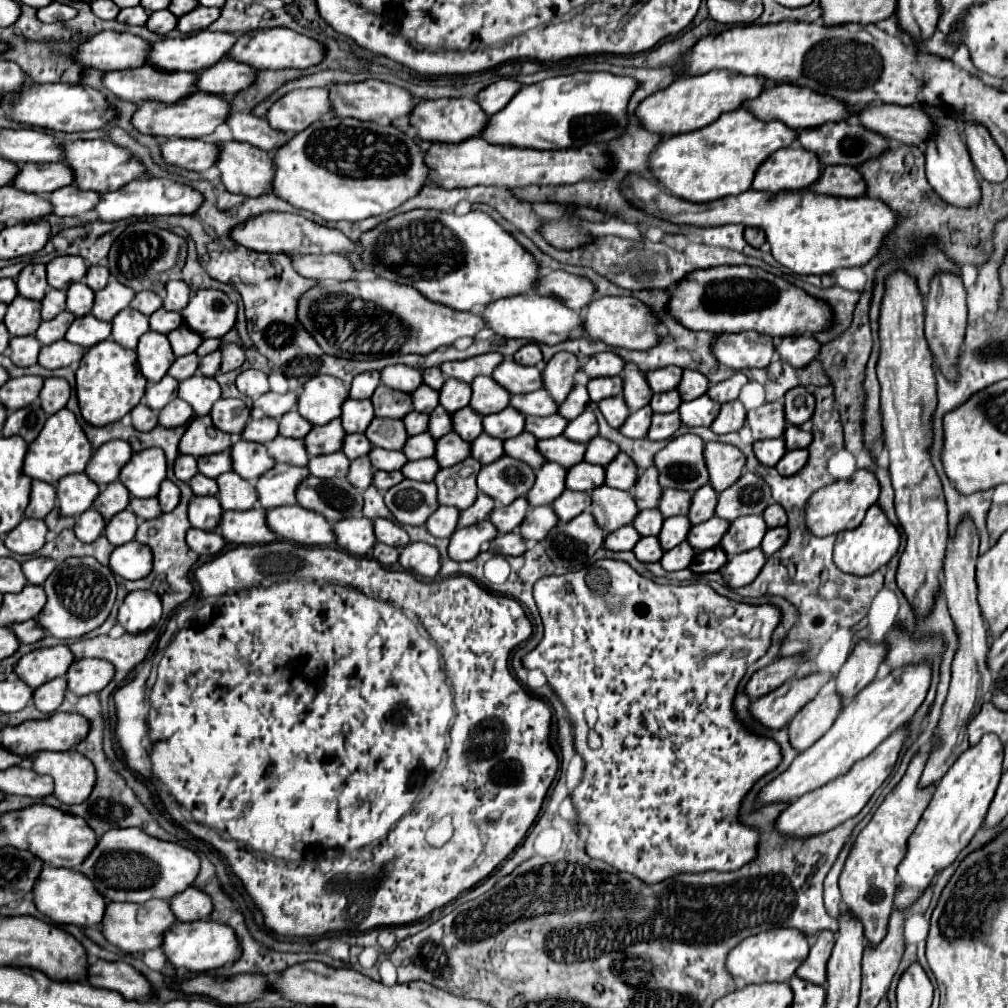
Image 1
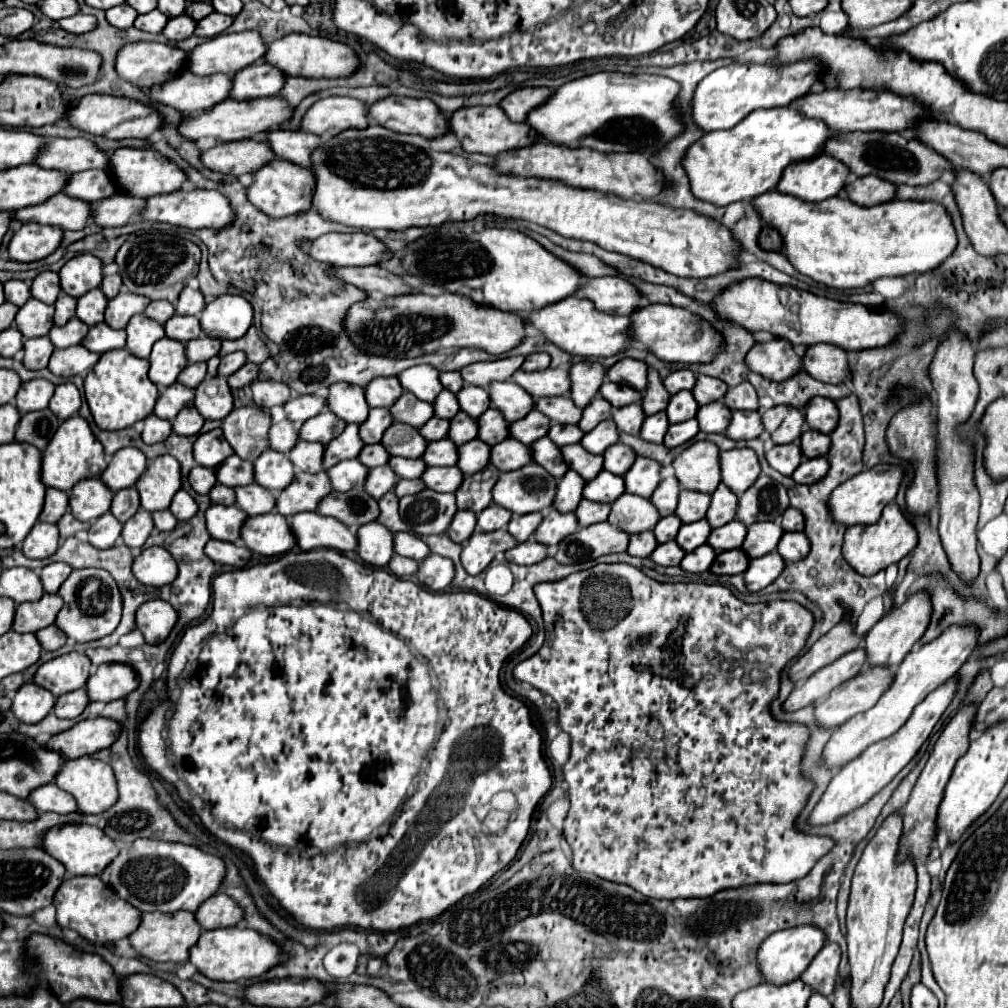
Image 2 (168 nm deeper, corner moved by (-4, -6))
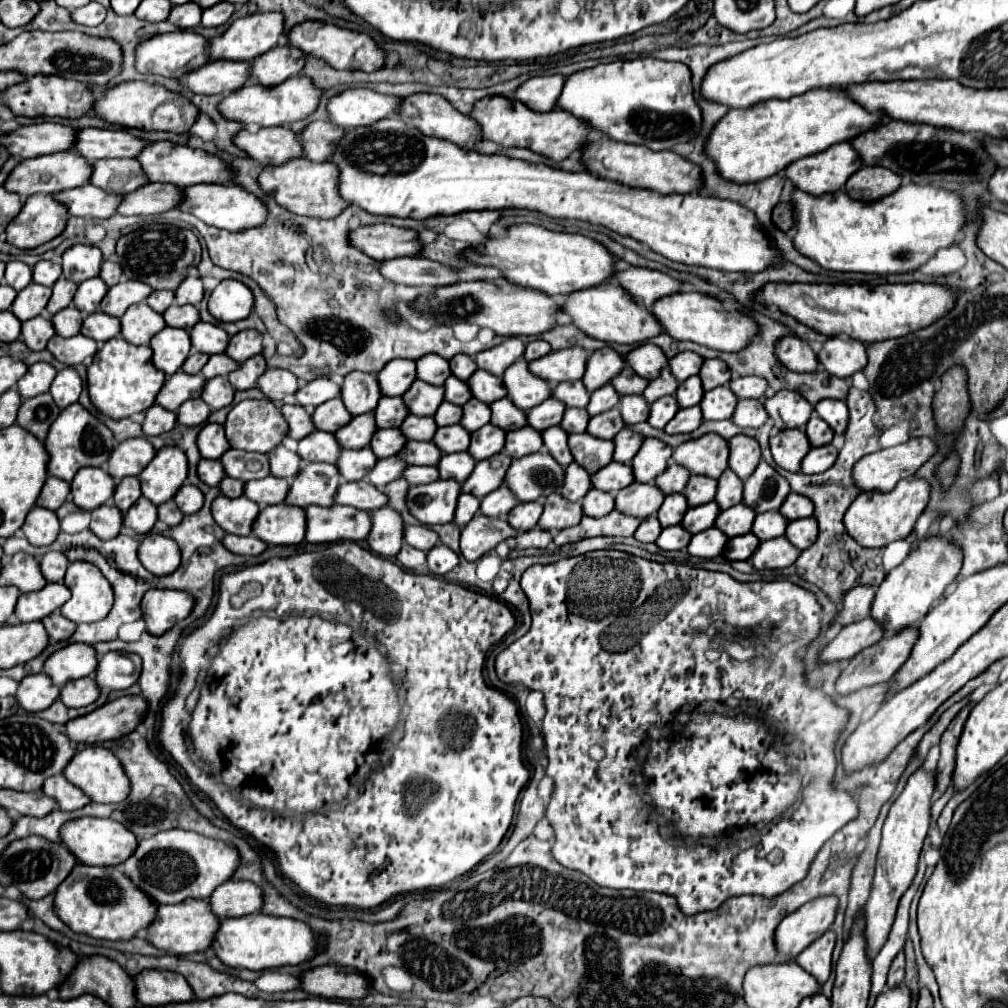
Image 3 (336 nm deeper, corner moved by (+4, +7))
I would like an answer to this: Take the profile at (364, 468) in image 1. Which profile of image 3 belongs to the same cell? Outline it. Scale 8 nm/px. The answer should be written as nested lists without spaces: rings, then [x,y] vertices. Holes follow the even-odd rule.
[[[398,456],[382,458],[382,460],[378,460],[376,466],[370,470],[368,478],[370,478],[370,482],[372,482],[376,488],[384,490],[386,484],[390,484],[392,480],[398,480],[398,478],[404,474],[406,466],[408,466],[408,464],[406,464],[402,458],[398,458]]]

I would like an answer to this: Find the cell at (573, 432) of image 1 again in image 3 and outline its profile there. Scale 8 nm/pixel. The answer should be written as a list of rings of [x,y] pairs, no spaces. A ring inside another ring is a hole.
[[[618,406],[612,408],[610,412],[602,412],[598,416],[592,416],[590,418],[590,424],[588,424],[588,432],[596,438],[614,438],[626,424],[622,422],[622,416],[620,416],[620,410]]]

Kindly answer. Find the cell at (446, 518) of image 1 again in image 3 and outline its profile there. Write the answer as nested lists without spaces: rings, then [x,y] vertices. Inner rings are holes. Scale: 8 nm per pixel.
[[[460,494],[454,522],[464,528],[464,526],[472,520],[472,516],[474,516],[478,510],[480,510],[480,500],[478,500],[478,498],[474,498],[472,494]]]

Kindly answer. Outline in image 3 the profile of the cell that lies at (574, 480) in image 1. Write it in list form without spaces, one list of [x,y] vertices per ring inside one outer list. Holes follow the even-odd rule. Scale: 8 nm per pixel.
[[[610,462],[592,476],[592,486],[604,492],[618,492],[632,482],[634,474],[630,474],[630,464],[620,464],[620,462]]]

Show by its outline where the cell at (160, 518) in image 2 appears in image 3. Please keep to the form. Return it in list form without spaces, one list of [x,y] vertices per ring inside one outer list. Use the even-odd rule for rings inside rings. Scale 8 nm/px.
[[[168,500],[162,506],[158,506],[158,518],[168,526],[178,526],[184,520],[184,514],[178,512],[178,506],[174,500]]]

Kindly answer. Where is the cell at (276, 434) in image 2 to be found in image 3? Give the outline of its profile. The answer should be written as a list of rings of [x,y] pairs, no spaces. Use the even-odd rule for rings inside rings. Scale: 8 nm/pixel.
[[[284,404],[282,406],[282,414],[290,426],[290,438],[294,440],[302,440],[306,438],[310,432],[316,430],[314,422],[312,422],[312,414],[304,408],[304,406],[292,406],[292,404]]]

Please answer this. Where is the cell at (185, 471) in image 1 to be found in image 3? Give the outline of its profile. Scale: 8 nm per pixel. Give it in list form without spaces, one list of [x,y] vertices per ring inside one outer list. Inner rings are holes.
[[[202,458],[200,464],[198,464],[198,476],[208,486],[218,486],[218,482],[222,482],[226,472],[222,470],[222,462],[218,462],[218,460],[204,460]]]

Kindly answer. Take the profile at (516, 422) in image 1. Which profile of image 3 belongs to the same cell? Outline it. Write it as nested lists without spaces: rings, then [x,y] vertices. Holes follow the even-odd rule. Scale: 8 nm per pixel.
[[[548,398],[546,402],[534,406],[526,416],[528,416],[528,424],[534,426],[536,430],[546,430],[550,426],[558,426],[558,422],[562,422],[562,414],[564,414],[564,406],[562,402],[558,402],[556,398]]]

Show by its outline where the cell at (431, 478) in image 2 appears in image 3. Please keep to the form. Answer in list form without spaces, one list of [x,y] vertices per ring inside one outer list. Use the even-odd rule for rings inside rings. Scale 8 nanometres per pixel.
[[[456,452],[456,454],[444,454],[438,470],[440,478],[454,478],[456,482],[464,482],[476,466],[476,460],[470,458],[470,452]]]

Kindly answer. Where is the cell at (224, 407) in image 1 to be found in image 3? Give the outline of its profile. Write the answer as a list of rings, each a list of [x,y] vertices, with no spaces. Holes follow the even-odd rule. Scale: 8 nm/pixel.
[[[242,400],[230,410],[224,428],[232,448],[246,452],[260,452],[260,454],[272,452],[288,436],[288,424],[284,422],[282,412],[270,400]]]

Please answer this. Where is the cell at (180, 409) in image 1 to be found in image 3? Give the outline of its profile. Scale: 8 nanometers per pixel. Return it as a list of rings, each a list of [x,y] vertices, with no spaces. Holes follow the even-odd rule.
[[[202,398],[188,400],[178,408],[178,422],[184,426],[202,426],[208,422],[208,416],[212,414],[210,406]]]

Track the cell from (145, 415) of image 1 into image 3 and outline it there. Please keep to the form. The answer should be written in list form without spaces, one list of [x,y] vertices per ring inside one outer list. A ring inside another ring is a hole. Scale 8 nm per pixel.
[[[154,404],[146,412],[146,420],[142,424],[142,430],[146,436],[158,436],[158,434],[170,432],[176,426],[176,418],[178,418],[176,412],[170,412],[170,410]]]

